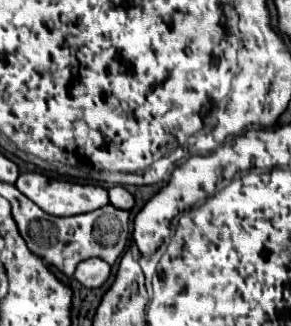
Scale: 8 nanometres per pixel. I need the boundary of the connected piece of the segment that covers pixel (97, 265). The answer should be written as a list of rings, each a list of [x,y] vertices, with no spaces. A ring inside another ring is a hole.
[[[90,258],[82,264],[78,264],[74,278],[84,286],[84,288],[100,288],[110,274],[110,266],[100,260],[100,258]]]

